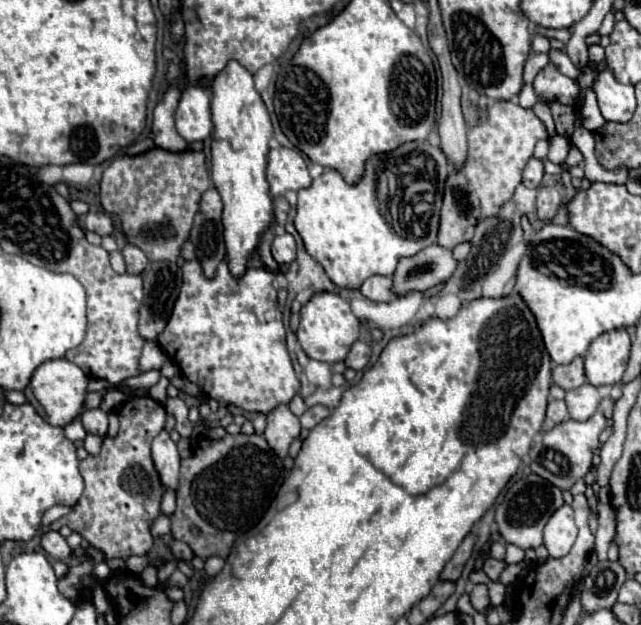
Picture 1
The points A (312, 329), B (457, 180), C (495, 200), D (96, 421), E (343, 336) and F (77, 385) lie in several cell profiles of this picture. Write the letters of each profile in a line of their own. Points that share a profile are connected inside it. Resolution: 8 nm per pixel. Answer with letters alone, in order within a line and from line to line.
A E
B C
D
F

